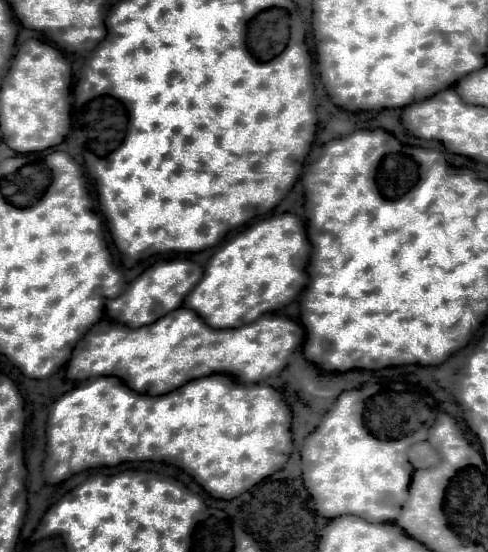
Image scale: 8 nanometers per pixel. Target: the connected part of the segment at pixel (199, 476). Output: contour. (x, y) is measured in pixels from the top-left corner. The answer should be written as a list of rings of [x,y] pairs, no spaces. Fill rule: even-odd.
[[[211,374],[205,378],[197,378],[187,382],[185,386],[181,386],[179,390],[173,390],[171,394],[163,394],[163,396],[149,396],[149,394],[135,394],[135,390],[131,390],[121,378],[115,376],[99,376],[93,380],[85,380],[83,384],[75,386],[73,390],[69,390],[67,394],[63,394],[58,399],[49,413],[46,428],[46,447],[47,457],[45,461],[45,478],[51,484],[63,482],[69,476],[83,472],[87,468],[95,468],[95,466],[117,466],[121,462],[137,462],[137,460],[165,460],[171,462],[183,470],[187,470],[213,498],[221,498],[221,500],[231,500],[237,498],[239,494],[247,492],[249,488],[253,488],[255,484],[259,484],[263,478],[271,476],[273,472],[281,470],[293,450],[293,438],[291,438],[291,420],[293,420],[293,412],[285,402],[285,392],[281,392],[279,388],[273,386],[265,386],[265,384],[239,384],[235,382],[229,374]]]

